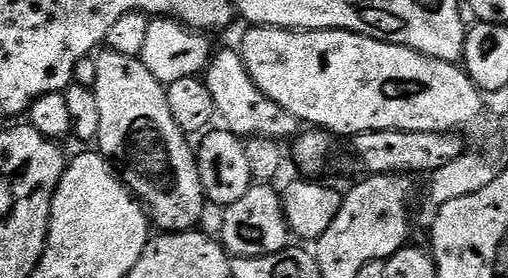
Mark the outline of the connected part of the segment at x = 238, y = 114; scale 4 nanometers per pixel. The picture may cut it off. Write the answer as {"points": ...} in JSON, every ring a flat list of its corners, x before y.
{"points":[[236,47,221,48,218,52,216,49,212,53,209,67,203,73,203,79,207,90,211,90,211,98,215,98,220,123,236,136,242,138,262,136,285,142,285,139,288,141,298,135,299,121,295,118,295,114,287,114,287,110,279,106,279,102,271,102,271,98,267,98,267,94,263,94,259,86,255,86]]}

